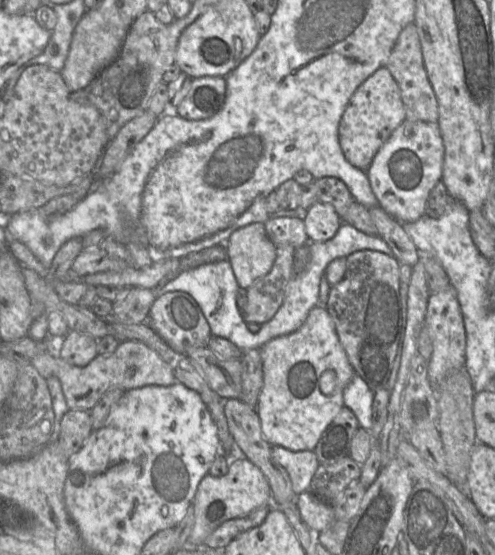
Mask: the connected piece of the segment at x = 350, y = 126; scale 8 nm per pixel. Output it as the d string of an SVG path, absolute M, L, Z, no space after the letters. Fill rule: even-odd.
M379 67L357 87L341 116L339 143L346 160L366 171L379 149L405 119L405 107L397 82L388 68Z

